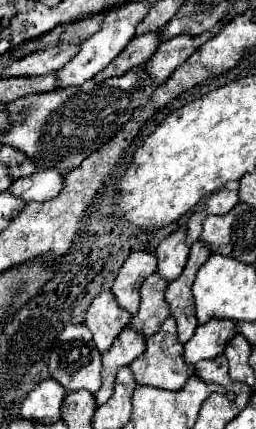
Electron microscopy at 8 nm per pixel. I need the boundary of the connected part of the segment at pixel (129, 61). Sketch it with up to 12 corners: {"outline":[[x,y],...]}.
{"outline":[[144,33],[94,81],[124,75],[144,65],[160,45],[158,33]]}

